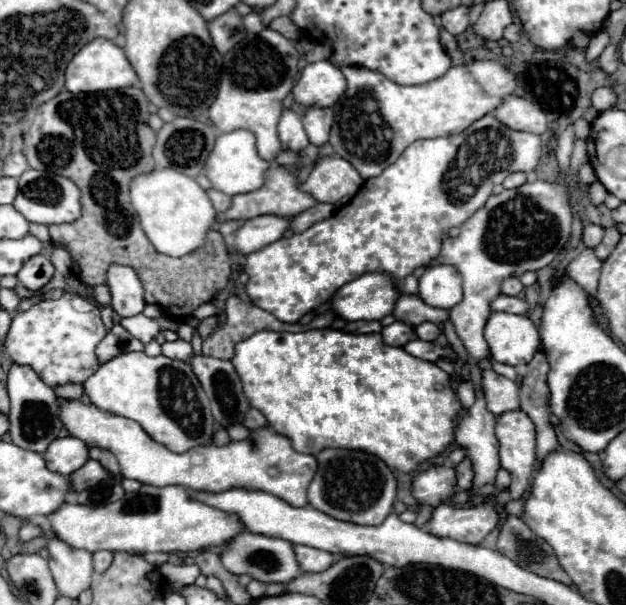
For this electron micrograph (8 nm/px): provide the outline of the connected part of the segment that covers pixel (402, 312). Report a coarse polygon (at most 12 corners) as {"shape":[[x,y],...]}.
{"shape":[[401,295],[393,317],[419,325],[445,323],[445,309],[429,307],[415,295]]}

